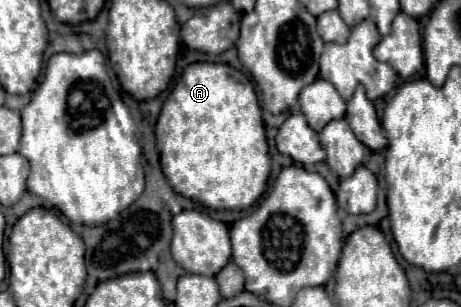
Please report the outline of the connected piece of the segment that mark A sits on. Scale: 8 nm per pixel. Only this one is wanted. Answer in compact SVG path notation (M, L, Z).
M191 63L163 103L155 125L156 147L160 151L162 172L171 187L193 201L201 201L212 210L246 210L263 195L271 171L271 157L265 141L265 127L255 91L241 83L229 65Z

